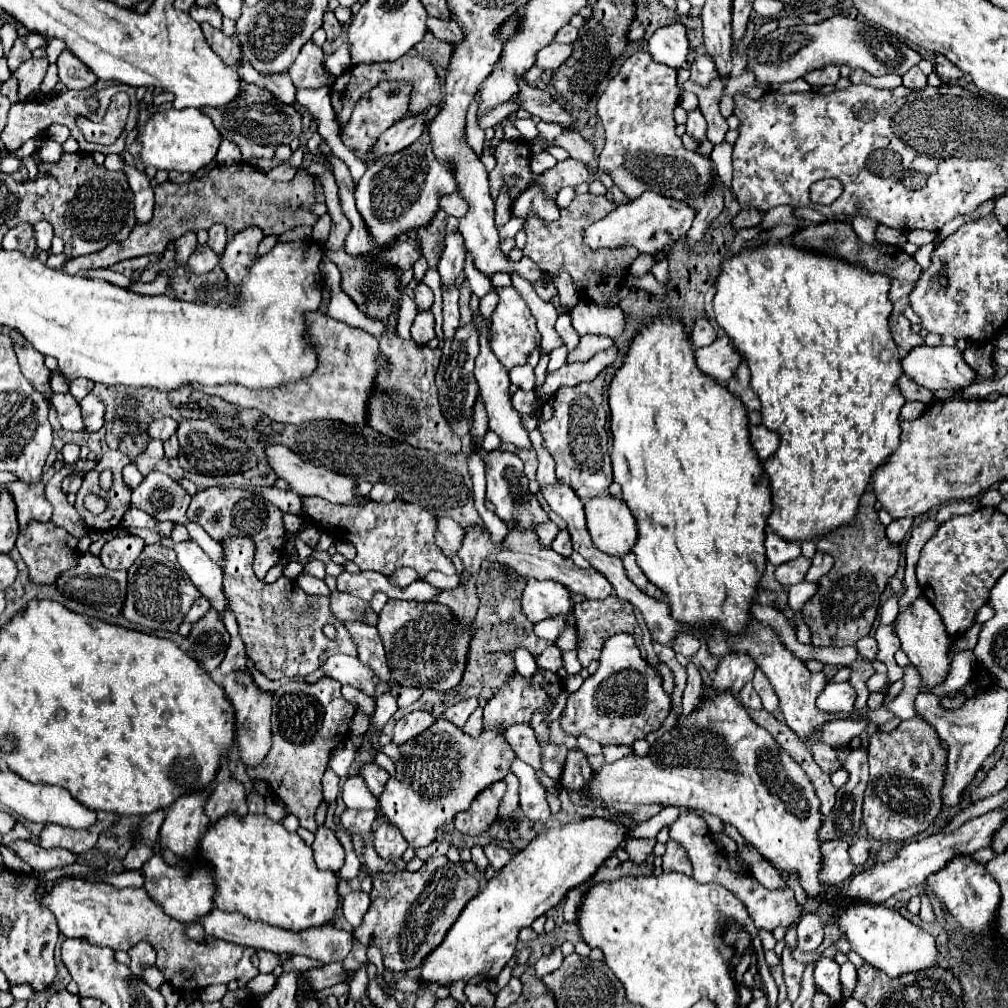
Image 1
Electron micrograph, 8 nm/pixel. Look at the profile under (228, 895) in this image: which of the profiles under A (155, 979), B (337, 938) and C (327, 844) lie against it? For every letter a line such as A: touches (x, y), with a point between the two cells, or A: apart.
A: apart
B: touches (268, 923)
C: touches (316, 863)

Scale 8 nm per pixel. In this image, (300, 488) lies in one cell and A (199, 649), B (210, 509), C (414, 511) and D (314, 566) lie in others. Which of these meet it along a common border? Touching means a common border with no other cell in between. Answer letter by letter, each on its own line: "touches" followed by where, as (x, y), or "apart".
A: apart
B: apart
C: touches (330, 500)
D: apart

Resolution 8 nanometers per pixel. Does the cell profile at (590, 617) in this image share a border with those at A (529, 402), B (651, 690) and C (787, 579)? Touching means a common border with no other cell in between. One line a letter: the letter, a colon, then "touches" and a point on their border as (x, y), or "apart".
A: apart
B: touches (611, 636)
C: apart

